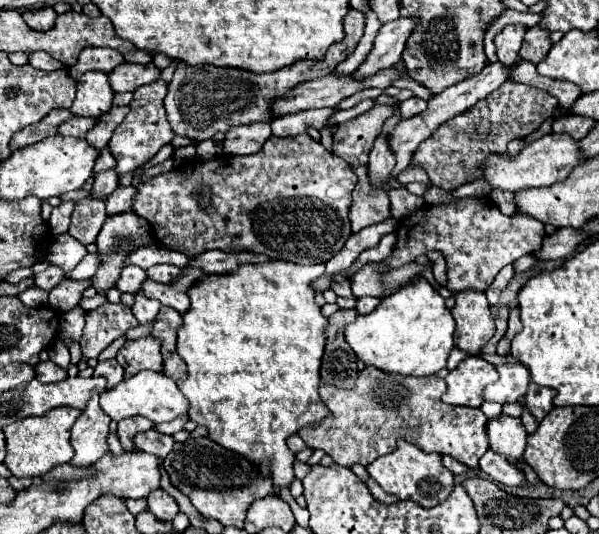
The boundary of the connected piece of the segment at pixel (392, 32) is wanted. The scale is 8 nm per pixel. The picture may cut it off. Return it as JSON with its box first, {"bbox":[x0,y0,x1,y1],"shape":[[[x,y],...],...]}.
{"bbox":[352,17,416,77],"shape":[[[398,17],[390,23],[384,23],[374,39],[374,47],[368,53],[366,61],[352,73],[352,77],[372,77],[378,69],[388,69],[402,61],[402,51],[406,39],[410,37],[416,23],[408,17]]]}

